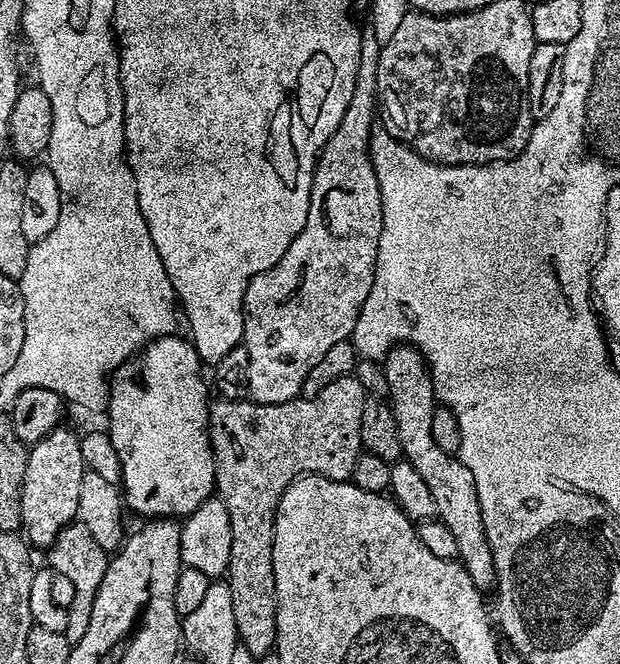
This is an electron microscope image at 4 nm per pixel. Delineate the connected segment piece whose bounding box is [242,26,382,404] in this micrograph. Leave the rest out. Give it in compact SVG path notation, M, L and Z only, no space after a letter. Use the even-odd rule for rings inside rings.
M371 26L365 27L360 34L360 57L358 58L358 74L354 82L354 94L350 96L350 106L346 106L346 114L342 114L342 122L338 122L338 130L334 130L334 134L330 134L330 138L326 142L326 146L320 151L320 156L316 159L316 173L312 179L312 189L310 190L310 210L306 214L306 226L302 226L302 230L290 242L290 246L286 250L286 254L282 254L282 258L278 258L278 262L274 262L274 266L270 266L270 270L266 270L262 274L258 274L246 286L246 294L244 295L244 339L242 347L246 350L246 354L250 358L250 386L248 387L248 396L255 400L257 404L281 404L287 400L295 400L304 391L304 383L310 374L310 370L314 370L314 366L318 366L318 362L322 362L322 357L326 354L326 350L331 350L332 347L338 346L338 342L348 340L351 337L354 326L358 322L358 314L362 303L362 284L360 288L360 272L369 271L370 268L370 242L374 242L382 234L382 194L378 190L378 178L374 174L374 166L372 165L372 155L368 152L368 142L374 131L374 123L378 118L378 97L376 95L376 79L378 78L378 58L380 57L381 42L375 36Z

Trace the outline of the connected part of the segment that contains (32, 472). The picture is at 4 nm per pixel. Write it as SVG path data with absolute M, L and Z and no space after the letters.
M67 426L56 428L29 447L26 478L22 478L20 522L23 535L33 549L47 549L63 528L77 519L78 493L82 491L85 471L80 436L72 433Z

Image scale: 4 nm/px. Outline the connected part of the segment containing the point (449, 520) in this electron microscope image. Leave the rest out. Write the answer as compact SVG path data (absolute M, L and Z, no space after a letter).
M405 342L390 349L382 363L388 383L386 400L392 405L394 422L398 422L398 442L402 442L403 459L408 460L410 466L414 466L414 470L418 470L420 477L426 481L426 486L434 497L436 515L444 523L446 530L453 532L460 551L459 563L470 574L474 586L481 590L491 589L496 582L496 567L482 522L477 480L460 461L459 455L441 450L438 442L434 442L434 433L430 429L434 423L434 410L438 407L438 401L436 391L432 389L432 374L424 363L424 356Z

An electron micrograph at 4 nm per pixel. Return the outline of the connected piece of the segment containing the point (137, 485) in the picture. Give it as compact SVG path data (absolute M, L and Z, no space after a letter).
M180 334L171 336L159 336L158 339L145 344L132 359L120 365L110 377L108 389L108 425L106 431L110 442L114 442L114 450L118 450L118 462L122 462L122 500L129 509L131 507L144 518L187 518L202 502L206 502L213 495L216 486L216 459L212 453L212 442L208 439L208 410L210 407L210 395L208 388L204 385L204 376L200 373L202 358L196 352L191 339L180 337Z

